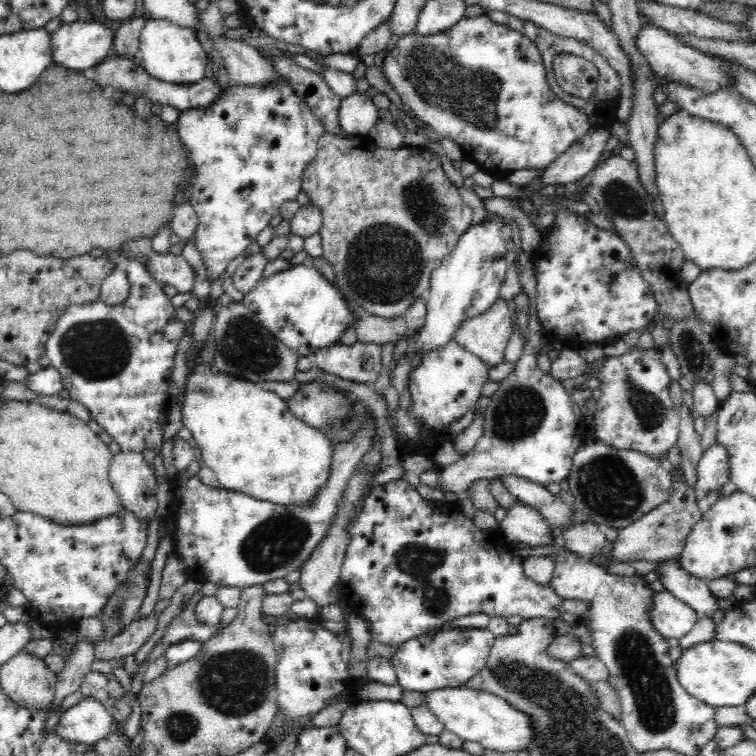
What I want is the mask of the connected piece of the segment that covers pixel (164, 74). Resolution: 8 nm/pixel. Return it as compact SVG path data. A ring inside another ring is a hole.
M147 20L141 31L138 56L144 71L164 82L185 85L198 82L204 77L207 57L197 35L168 20Z

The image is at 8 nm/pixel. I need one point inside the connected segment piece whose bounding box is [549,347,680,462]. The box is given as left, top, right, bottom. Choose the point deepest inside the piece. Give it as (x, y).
(635, 412)

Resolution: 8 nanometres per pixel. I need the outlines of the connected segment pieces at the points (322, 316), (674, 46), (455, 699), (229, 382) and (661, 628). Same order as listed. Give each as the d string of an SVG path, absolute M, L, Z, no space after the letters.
M308 264L292 266L267 279L262 278L250 292L245 293L243 303L276 338L279 338L288 348L295 350L300 357L310 357L314 350L326 348L339 341L338 338L343 329L352 328L358 321L354 319L342 293L326 280L321 272L317 272L314 266Z
M642 24L640 31L636 34L636 44L634 45L642 57L646 58L654 74L666 82L675 80L708 94L718 88L724 88L724 86L728 86L733 91L732 81L730 81L729 74L721 62L679 42L676 37L666 33L662 28Z
M466 683L456 688L444 686L424 693L422 705L438 717L442 728L463 741L478 742L482 749L488 751L525 751L531 744L530 740L534 738L532 721L528 715L494 694L468 688Z
M198 364L186 376L180 412L184 434L194 437L202 455L202 464L216 472L218 487L224 490L296 509L314 499L329 478L333 448L328 437L321 429L296 418L286 407L285 399L264 389L262 385L238 380L225 372L216 371L214 376L206 364Z
M670 591L653 592L652 605L649 620L663 638L682 638L698 620L696 612Z

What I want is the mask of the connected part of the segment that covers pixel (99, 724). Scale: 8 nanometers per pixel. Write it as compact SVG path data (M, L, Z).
M81 695L76 704L62 710L53 731L66 742L92 746L110 732L113 722L111 712L99 700Z

